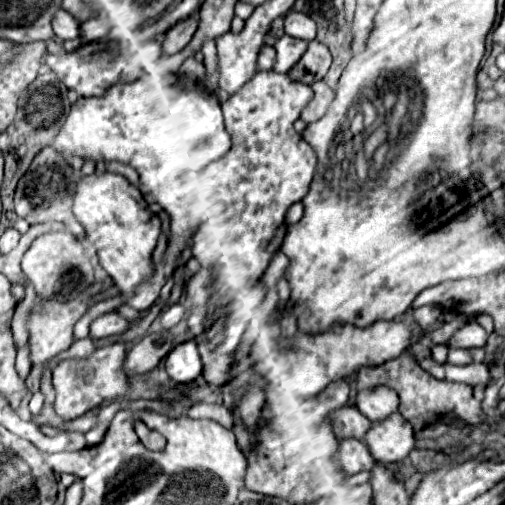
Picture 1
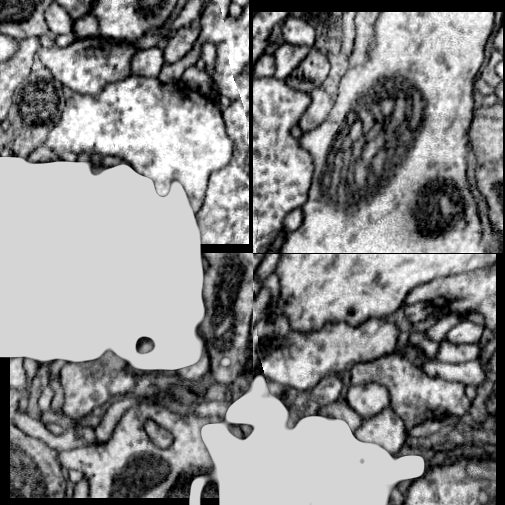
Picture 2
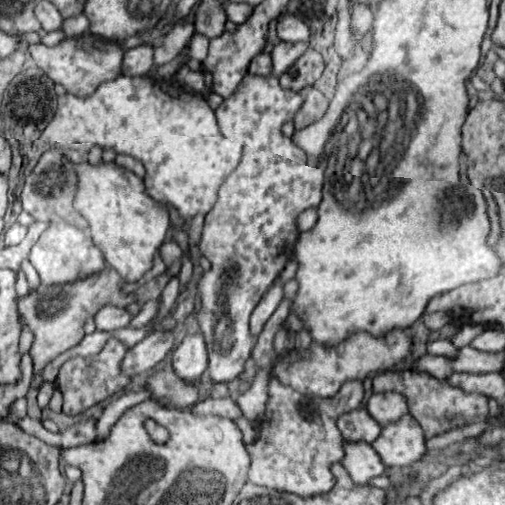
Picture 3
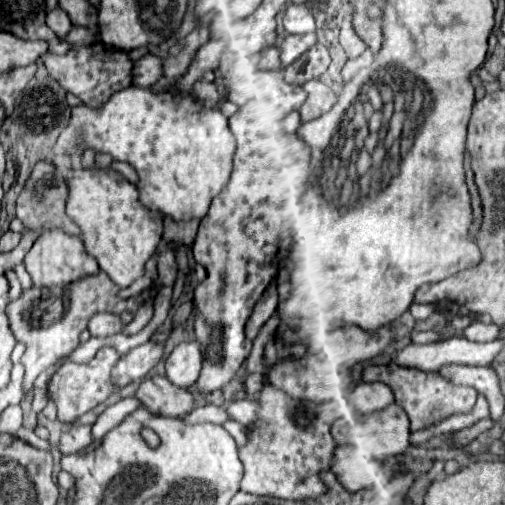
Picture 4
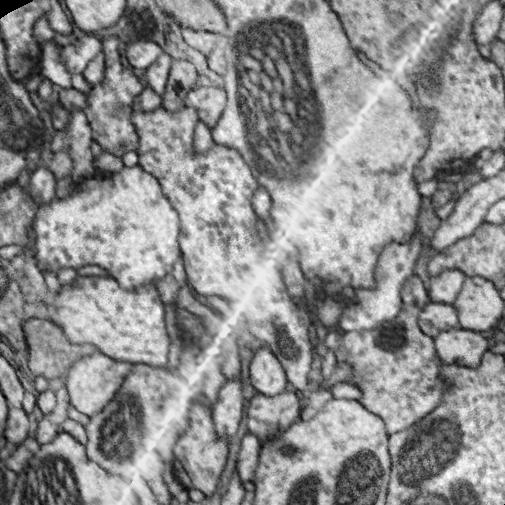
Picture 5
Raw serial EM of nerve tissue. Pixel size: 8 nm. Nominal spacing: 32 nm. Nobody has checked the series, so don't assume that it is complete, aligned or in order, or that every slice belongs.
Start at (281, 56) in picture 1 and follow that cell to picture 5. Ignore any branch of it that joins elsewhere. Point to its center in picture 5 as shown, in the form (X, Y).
(157, 74)

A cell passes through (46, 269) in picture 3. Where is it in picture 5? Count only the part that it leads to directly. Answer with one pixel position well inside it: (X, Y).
(94, 382)

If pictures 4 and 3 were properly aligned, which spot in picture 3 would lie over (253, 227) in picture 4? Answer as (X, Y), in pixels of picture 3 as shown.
(260, 220)

